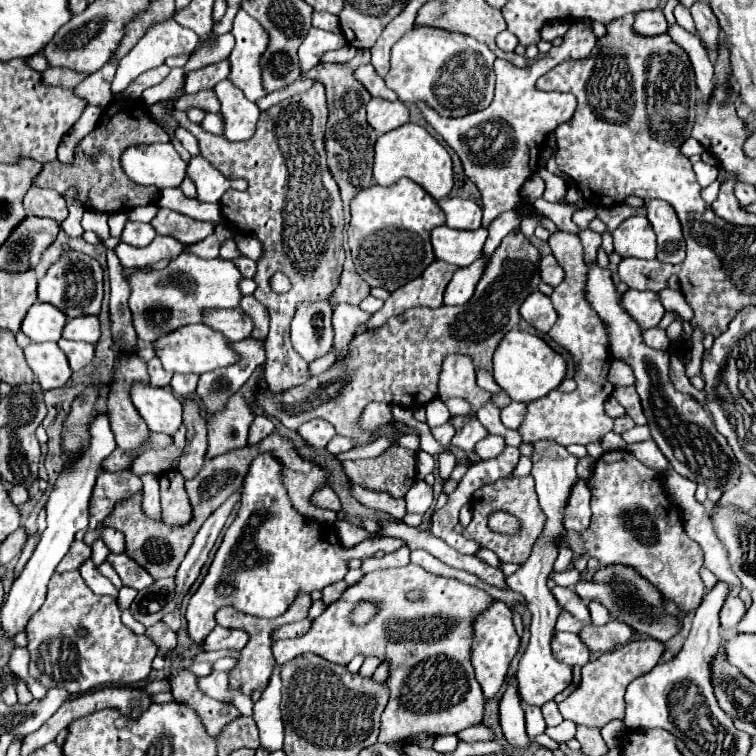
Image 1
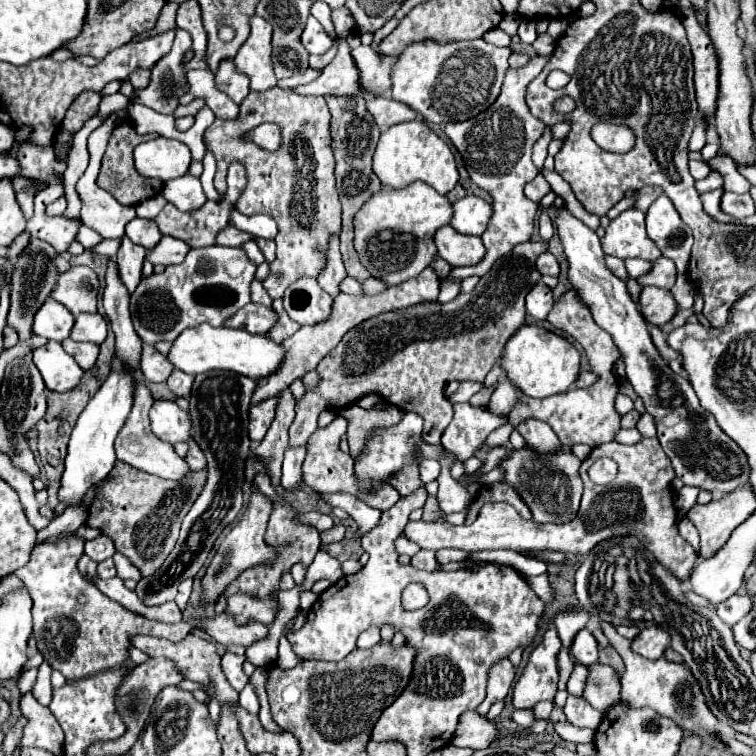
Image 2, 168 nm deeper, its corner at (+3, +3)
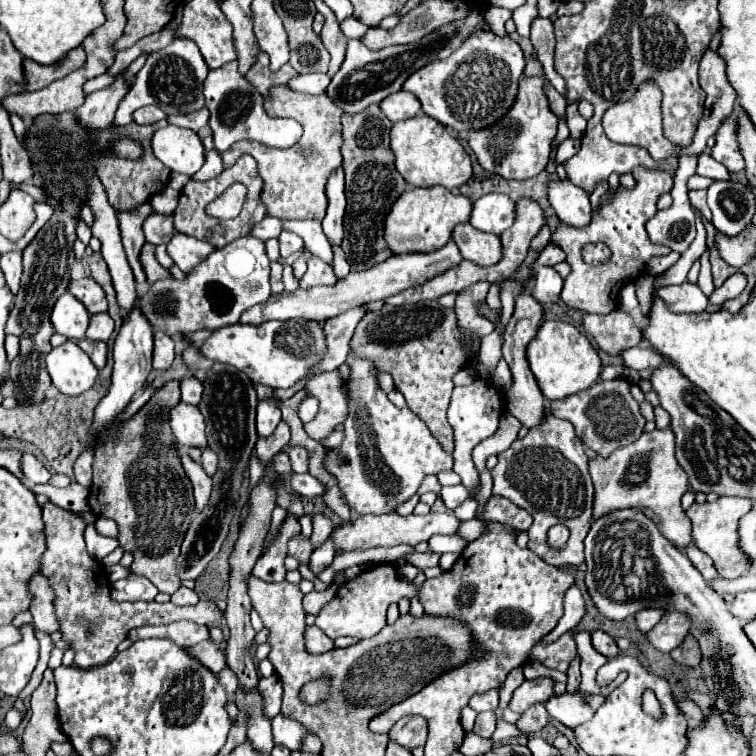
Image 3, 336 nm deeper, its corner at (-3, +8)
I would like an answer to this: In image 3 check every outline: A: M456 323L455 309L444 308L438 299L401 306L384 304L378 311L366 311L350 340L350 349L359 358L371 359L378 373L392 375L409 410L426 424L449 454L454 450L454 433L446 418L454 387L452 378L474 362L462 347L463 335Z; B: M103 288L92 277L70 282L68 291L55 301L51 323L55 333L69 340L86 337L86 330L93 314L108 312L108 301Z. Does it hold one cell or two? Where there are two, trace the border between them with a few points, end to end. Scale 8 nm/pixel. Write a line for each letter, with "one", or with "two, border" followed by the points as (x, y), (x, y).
A: one
B: two, border (67, 291), (70, 291), (84, 305), (90, 315)

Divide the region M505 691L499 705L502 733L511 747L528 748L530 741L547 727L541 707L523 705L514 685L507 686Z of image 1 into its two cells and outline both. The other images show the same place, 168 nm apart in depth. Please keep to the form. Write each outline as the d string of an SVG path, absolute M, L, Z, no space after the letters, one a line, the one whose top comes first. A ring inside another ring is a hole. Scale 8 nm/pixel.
M509 685L505 691L499 705L502 733L511 747L528 748L532 739L526 733L523 702L520 701L518 689L514 685Z
M523 705L523 710L525 714L525 728L526 733L530 739L534 739L535 736L544 733L547 724L543 718L541 707Z

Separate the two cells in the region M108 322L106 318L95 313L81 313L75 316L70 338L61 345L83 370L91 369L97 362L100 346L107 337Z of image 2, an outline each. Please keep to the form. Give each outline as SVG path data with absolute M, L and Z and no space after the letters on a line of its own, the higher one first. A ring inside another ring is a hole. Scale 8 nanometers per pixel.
M81 313L75 316L70 338L78 342L90 342L100 345L107 337L108 322L106 318L95 313Z
M71 338L64 339L61 345L64 351L69 353L83 370L91 369L97 362L100 345L90 342L73 341Z

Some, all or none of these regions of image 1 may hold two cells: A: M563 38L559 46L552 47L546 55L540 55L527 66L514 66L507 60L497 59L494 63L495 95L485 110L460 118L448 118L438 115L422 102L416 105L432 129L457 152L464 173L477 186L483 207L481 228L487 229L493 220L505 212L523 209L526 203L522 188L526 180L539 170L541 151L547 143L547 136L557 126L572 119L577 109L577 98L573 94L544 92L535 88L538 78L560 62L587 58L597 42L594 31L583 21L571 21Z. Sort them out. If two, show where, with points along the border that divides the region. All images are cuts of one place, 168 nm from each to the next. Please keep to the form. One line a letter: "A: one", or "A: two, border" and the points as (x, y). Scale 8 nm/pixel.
A: one

